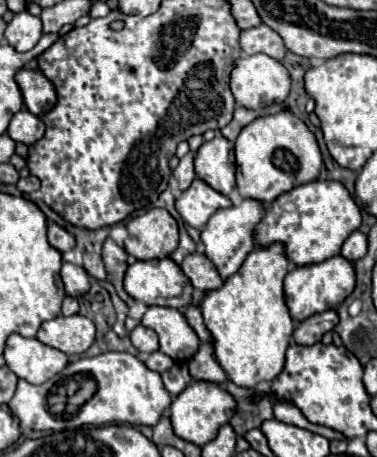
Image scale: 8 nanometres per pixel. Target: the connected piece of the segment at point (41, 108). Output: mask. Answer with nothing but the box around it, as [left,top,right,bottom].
[16,70,56,116]

